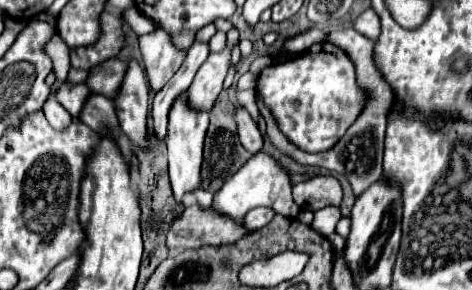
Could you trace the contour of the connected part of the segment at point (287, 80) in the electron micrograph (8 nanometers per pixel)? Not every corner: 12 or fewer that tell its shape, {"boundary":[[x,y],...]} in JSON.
{"boundary":[[328,41],[259,75],[281,131],[331,149],[367,105]]}

